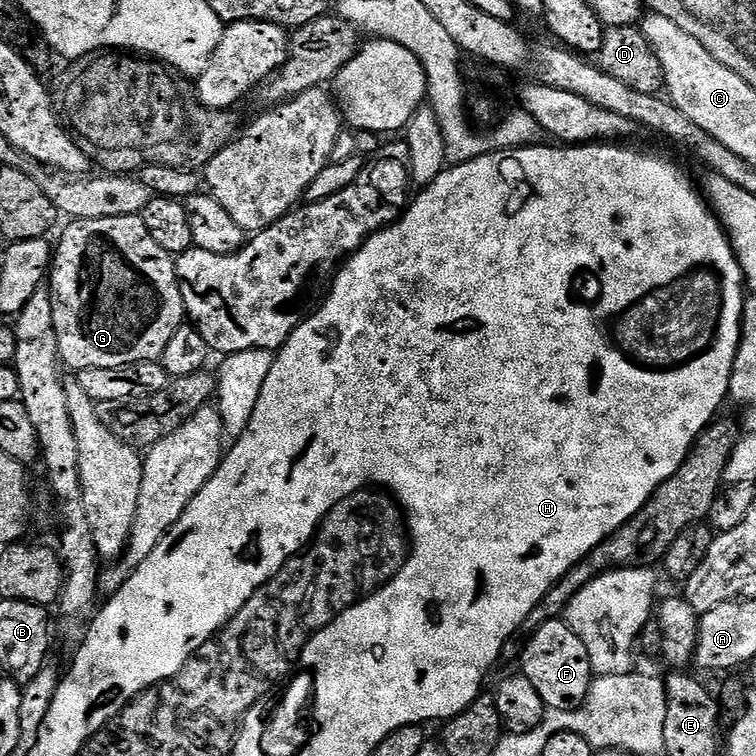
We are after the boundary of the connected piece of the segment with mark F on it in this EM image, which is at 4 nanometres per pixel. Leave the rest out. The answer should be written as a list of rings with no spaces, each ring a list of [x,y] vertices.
[[[563,618],[538,625],[531,635],[524,644],[524,653],[520,656],[519,671],[532,683],[534,690],[538,690],[545,709],[570,712],[579,708],[588,697],[594,679],[590,654],[586,654],[582,638],[574,634],[568,621]]]

